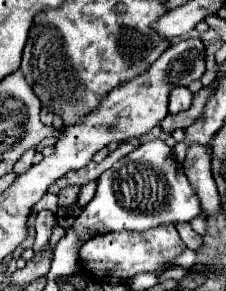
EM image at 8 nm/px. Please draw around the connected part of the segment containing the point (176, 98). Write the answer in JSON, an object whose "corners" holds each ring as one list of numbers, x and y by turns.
{"corners":[[176,87,176,89,172,91,172,95,170,95,168,111,170,111,170,113,180,113,180,111,190,109,192,97,194,97,194,93,192,93,188,87]]}

